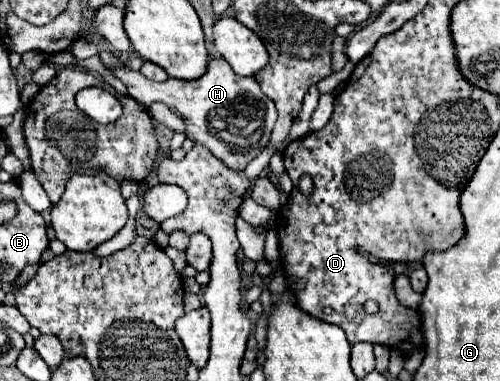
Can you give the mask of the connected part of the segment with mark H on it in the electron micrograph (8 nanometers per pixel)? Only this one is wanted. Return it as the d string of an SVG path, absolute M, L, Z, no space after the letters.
M223 57L211 59L205 75L193 81L169 77L167 81L157 83L145 79L139 71L129 71L125 67L117 67L113 73L127 85L127 93L145 107L149 107L153 101L161 101L183 117L187 127L185 135L195 145L207 147L229 169L243 171L245 165L265 149L271 137L271 129L277 119L275 105L261 91L255 77L237 77Z

